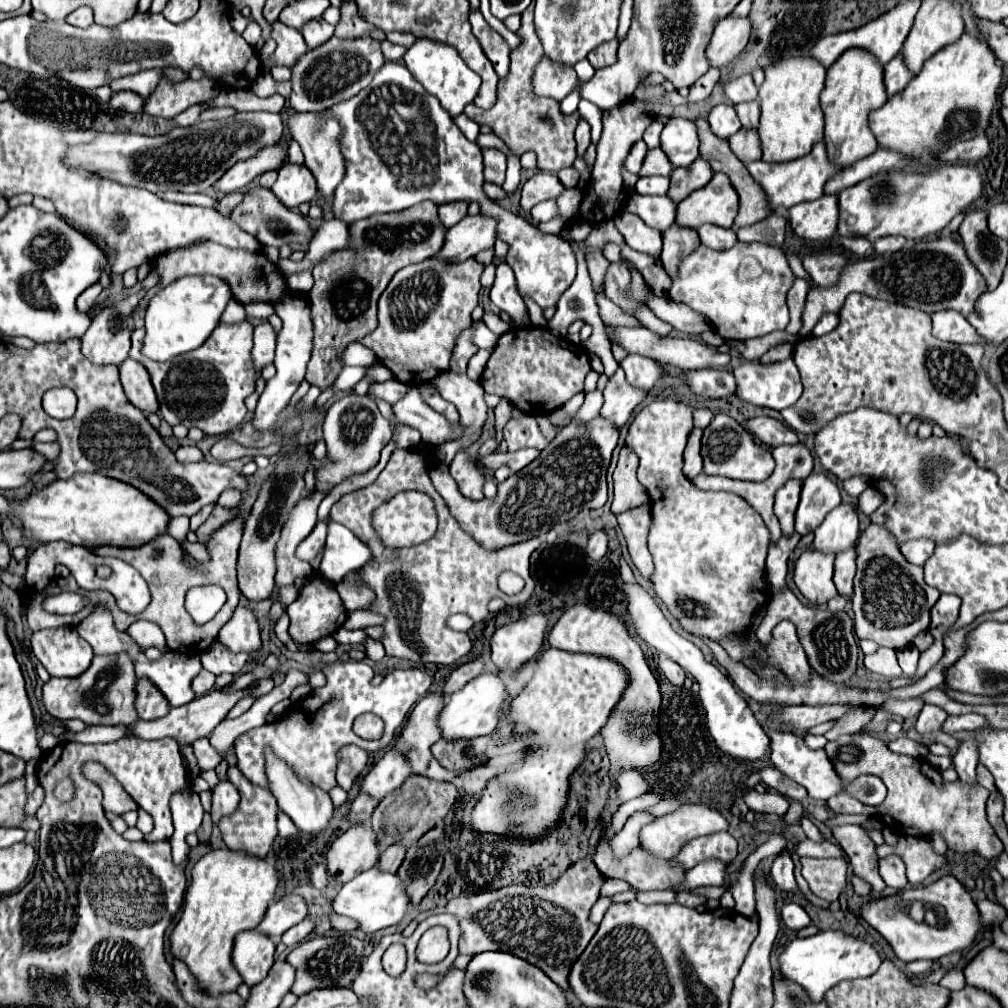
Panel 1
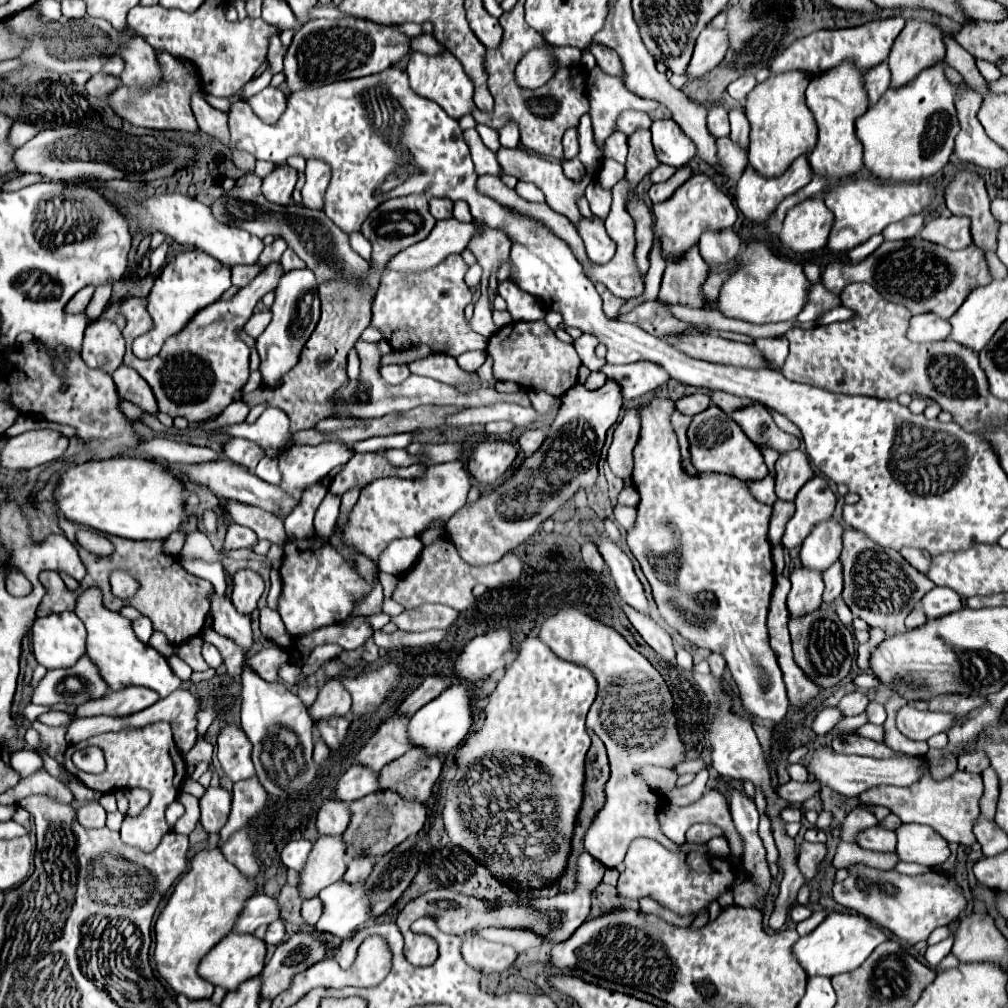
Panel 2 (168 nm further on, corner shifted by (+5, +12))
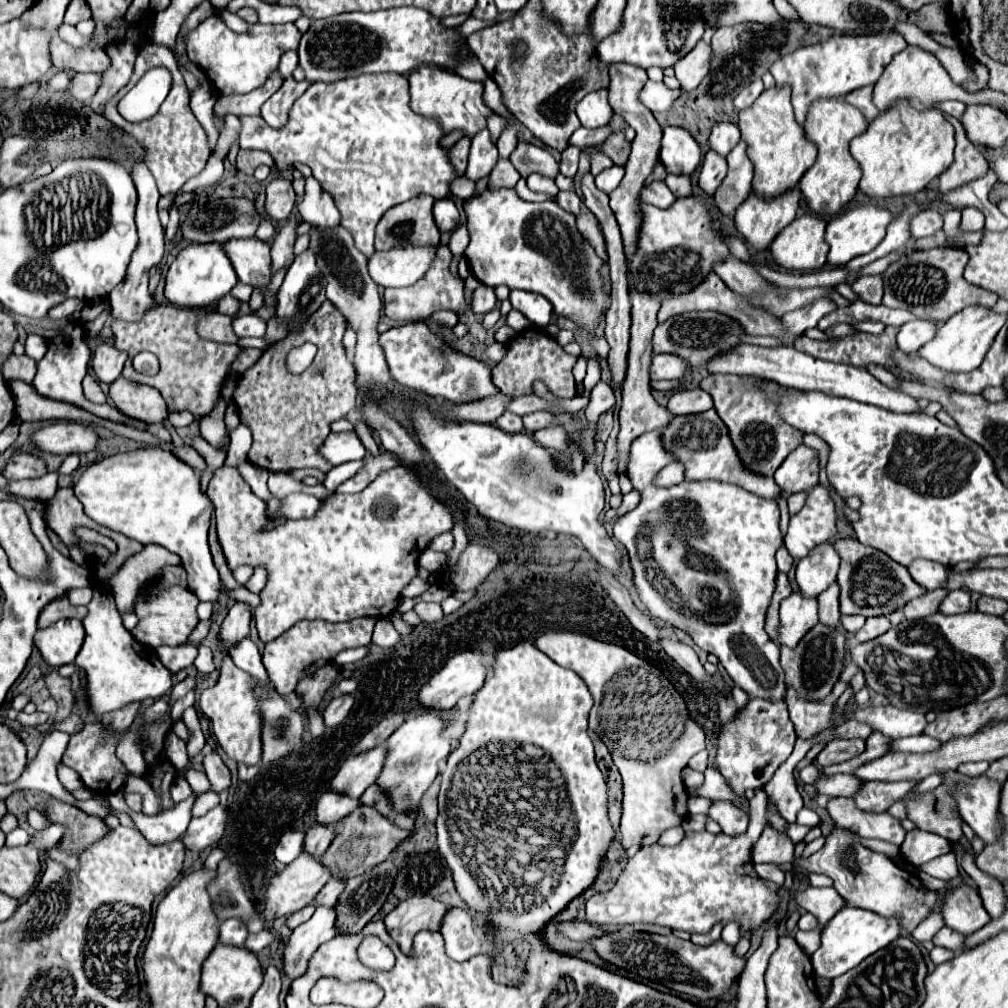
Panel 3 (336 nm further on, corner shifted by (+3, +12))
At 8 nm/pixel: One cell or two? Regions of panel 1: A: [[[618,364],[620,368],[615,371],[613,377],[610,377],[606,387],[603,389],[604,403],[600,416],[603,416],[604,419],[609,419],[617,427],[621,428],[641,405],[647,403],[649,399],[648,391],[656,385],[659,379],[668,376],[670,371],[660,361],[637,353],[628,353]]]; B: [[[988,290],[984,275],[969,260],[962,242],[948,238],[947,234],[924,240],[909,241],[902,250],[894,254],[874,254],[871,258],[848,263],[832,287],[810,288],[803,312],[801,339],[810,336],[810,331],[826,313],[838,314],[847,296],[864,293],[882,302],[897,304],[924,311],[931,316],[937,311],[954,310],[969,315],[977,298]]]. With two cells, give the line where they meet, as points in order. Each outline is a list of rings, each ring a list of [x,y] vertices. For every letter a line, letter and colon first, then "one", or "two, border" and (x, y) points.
A: two, border (620, 368), (629, 383), (642, 387), (647, 391)
B: one

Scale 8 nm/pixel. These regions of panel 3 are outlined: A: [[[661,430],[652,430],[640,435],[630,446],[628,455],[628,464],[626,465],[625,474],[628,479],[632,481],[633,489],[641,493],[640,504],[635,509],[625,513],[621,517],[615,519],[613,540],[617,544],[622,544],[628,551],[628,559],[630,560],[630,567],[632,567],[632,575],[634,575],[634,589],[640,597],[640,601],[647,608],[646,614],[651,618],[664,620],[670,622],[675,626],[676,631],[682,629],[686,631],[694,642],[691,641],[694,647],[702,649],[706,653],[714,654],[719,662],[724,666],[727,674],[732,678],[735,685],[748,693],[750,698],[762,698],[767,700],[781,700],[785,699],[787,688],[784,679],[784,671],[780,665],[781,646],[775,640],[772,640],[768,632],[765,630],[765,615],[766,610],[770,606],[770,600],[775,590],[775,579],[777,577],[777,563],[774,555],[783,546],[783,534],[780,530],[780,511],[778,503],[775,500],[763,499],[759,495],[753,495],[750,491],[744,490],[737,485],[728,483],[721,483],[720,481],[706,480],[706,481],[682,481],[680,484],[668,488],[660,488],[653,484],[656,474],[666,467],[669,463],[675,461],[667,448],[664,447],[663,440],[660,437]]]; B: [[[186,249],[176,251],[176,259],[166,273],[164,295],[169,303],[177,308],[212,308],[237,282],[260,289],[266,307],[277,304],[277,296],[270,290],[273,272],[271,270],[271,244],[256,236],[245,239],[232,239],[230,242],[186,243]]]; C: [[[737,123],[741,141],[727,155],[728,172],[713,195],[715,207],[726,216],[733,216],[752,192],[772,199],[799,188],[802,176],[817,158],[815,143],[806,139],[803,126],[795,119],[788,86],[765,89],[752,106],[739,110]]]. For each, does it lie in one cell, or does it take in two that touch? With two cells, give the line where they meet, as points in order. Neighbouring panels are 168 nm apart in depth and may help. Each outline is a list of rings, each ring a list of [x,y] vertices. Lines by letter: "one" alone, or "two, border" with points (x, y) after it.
A: one
B: two, border (223, 244), (222, 249), (230, 260), (239, 281)
C: two, border (741, 140), (746, 144), (746, 155), (751, 162), (753, 170), (751, 181), (753, 191)

